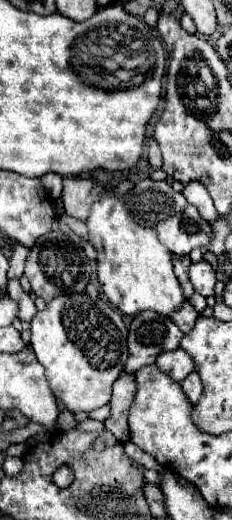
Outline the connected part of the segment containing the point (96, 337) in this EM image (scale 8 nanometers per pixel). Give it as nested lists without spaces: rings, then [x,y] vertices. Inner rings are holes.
[[[87,294],[53,298],[31,320],[31,348],[45,366],[47,382],[57,400],[71,412],[91,412],[109,402],[111,386],[127,358],[127,328],[121,312]]]

